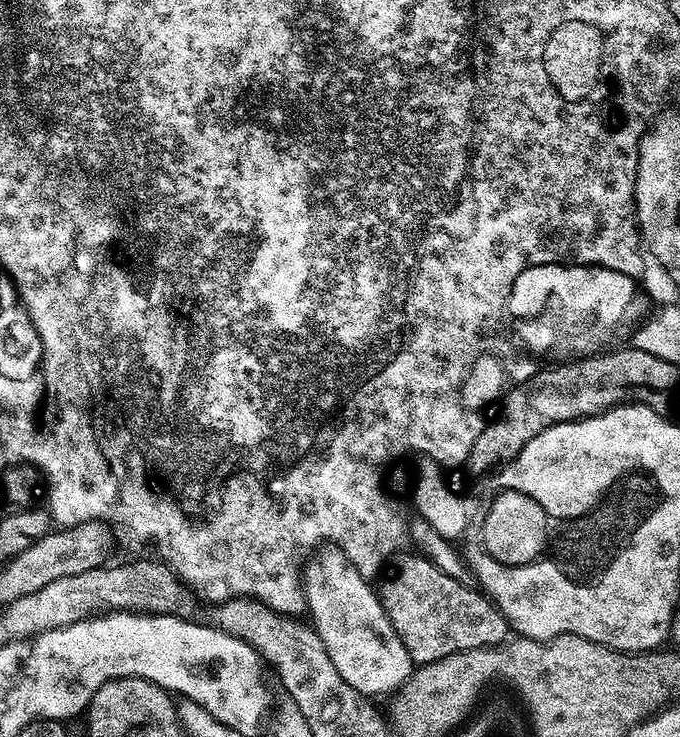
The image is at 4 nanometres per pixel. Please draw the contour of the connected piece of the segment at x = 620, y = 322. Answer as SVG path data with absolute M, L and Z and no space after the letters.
M543 264L528 269L520 275L514 292L516 328L524 332L525 346L540 356L549 356L552 362L581 360L627 345L650 312L649 297L641 291L633 277L586 264Z

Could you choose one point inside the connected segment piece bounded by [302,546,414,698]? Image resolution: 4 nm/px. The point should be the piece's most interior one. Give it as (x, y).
(354, 628)

